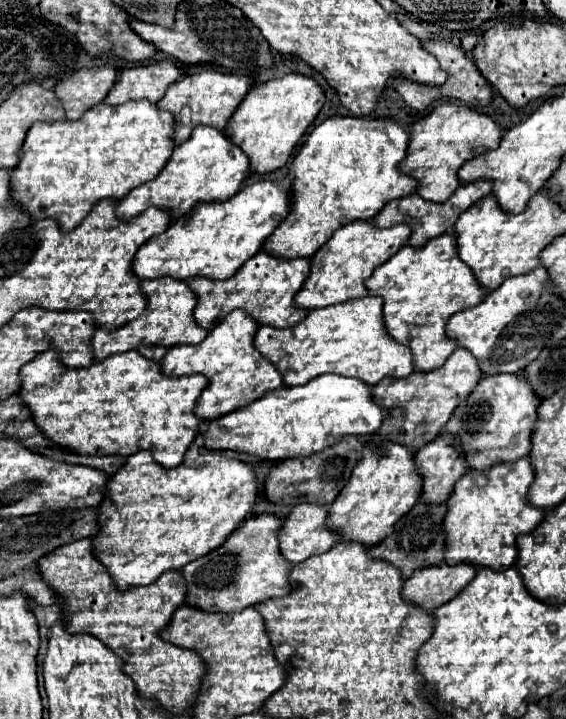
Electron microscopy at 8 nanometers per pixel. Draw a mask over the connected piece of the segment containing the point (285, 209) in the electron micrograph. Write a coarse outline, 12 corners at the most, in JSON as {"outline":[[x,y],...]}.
{"outline":[[271,181],[197,205],[135,255],[141,281],[229,279],[287,217]]}

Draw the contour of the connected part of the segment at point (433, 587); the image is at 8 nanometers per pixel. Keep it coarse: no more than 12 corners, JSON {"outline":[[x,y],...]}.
{"outline":[[469,563],[417,569],[401,597],[423,611],[451,601],[471,579]]}

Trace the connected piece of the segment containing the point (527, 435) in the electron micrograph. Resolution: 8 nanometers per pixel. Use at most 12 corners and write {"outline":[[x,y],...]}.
{"outline":[[519,375],[483,377],[441,435],[469,469],[531,451],[539,399]]}

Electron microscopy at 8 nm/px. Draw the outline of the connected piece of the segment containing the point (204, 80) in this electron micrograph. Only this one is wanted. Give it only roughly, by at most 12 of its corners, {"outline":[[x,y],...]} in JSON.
{"outline":[[203,69],[157,103],[175,117],[175,145],[197,125],[223,131],[249,91],[245,75]]}

